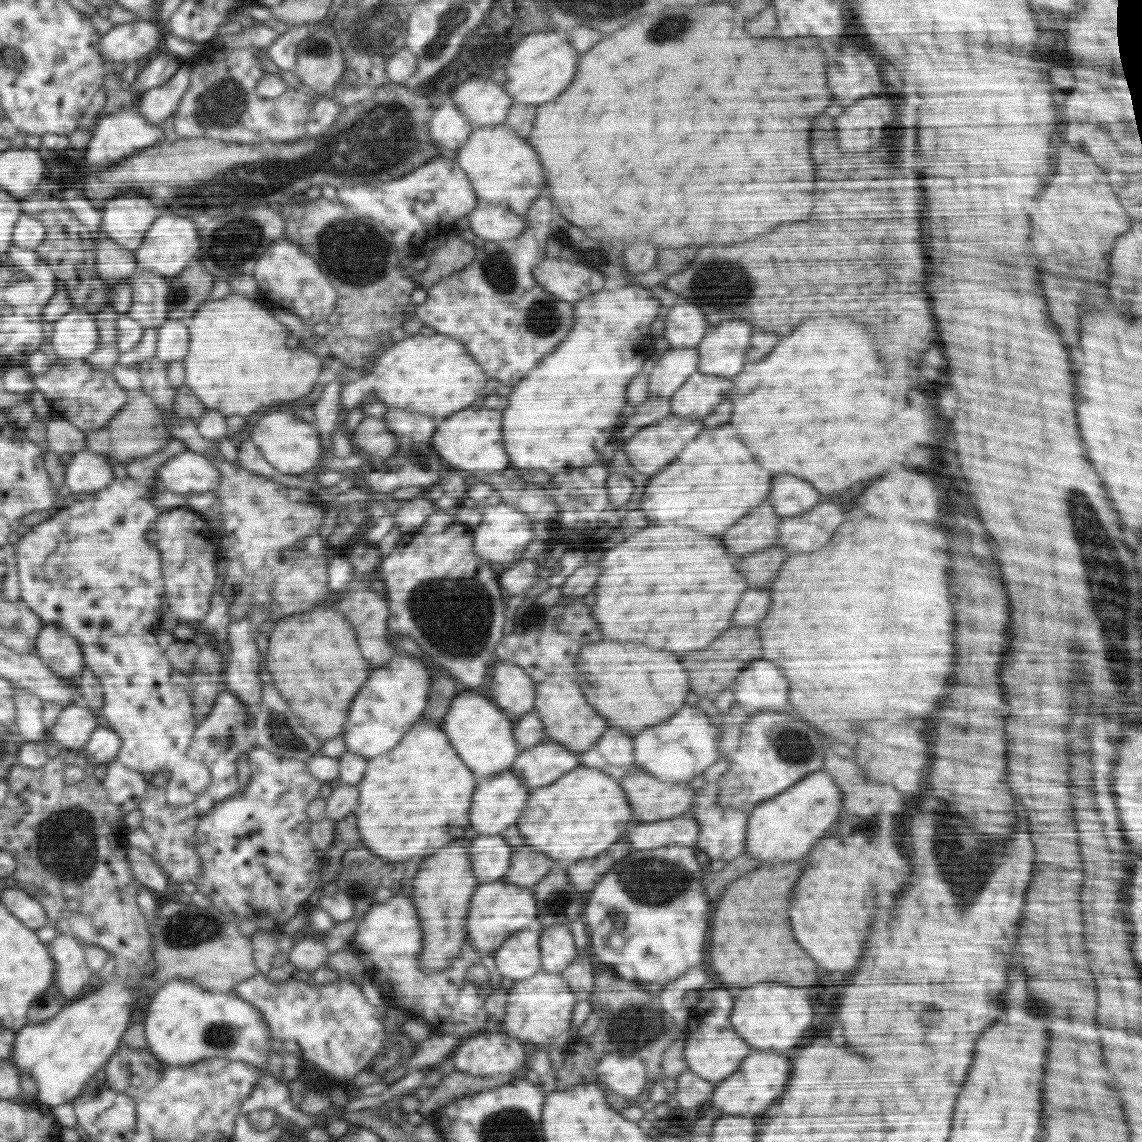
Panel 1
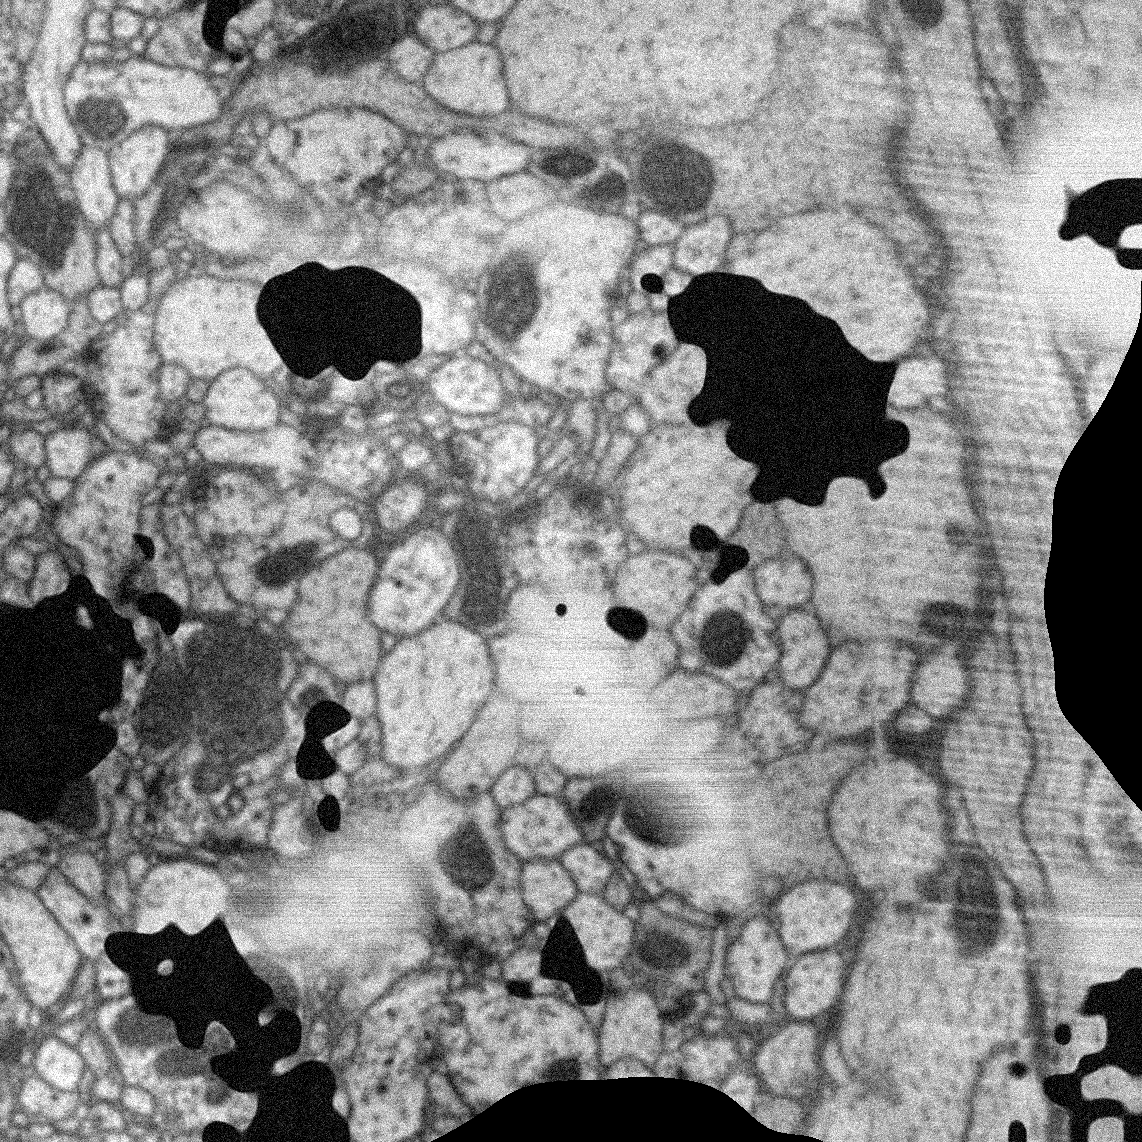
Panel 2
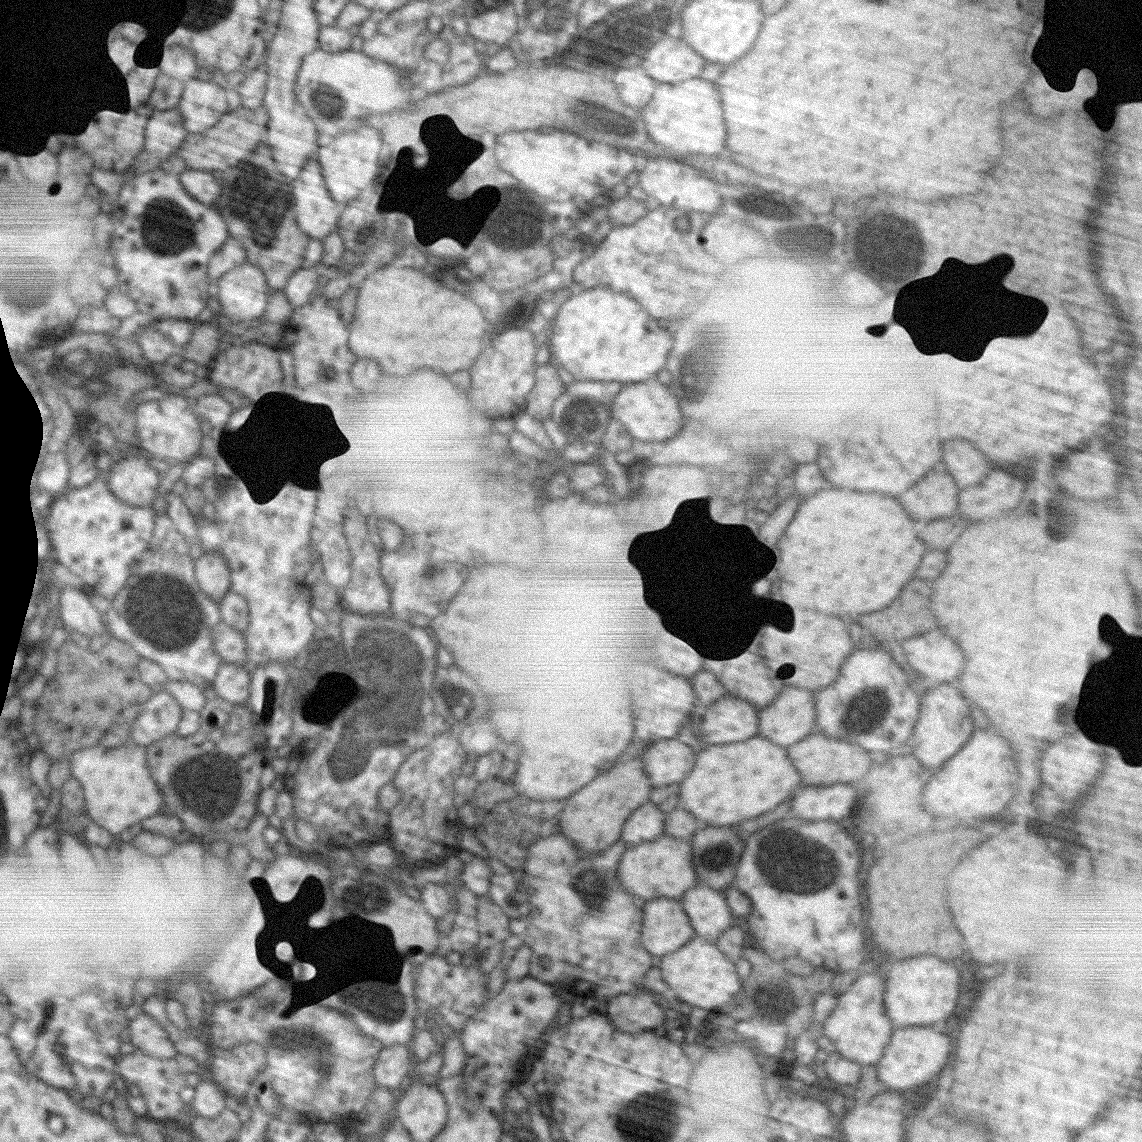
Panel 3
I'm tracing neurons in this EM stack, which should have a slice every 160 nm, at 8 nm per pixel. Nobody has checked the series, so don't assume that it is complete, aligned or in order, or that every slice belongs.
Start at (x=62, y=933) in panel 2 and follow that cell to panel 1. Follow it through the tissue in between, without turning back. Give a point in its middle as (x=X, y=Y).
(x=18, y=966)

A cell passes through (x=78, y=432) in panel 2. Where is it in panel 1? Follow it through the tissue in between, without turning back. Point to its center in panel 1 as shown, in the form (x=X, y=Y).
(x=87, y=472)

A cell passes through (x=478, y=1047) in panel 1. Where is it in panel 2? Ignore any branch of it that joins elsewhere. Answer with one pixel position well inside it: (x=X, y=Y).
(x=530, y=971)

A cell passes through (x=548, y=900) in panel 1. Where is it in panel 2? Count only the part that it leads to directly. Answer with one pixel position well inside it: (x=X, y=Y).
(x=591, y=799)

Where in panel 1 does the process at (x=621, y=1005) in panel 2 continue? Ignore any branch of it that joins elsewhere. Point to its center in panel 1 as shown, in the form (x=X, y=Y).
(x=583, y=1134)

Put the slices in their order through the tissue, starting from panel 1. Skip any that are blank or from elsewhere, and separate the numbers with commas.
1, 3, 2

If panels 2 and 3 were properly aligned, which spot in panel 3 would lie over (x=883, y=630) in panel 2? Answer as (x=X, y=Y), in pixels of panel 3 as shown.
(x=1040, y=711)

